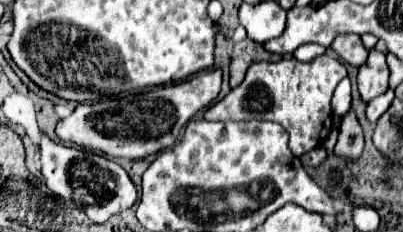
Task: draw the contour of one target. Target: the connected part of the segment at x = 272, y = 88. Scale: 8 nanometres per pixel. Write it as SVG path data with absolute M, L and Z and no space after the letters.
M319 56L313 62L299 62L295 58L281 62L255 62L249 66L241 86L233 88L223 100L205 110L205 120L271 120L285 126L289 132L289 148L301 156L319 146L331 130L331 94L335 86L347 76L341 62L331 56Z

